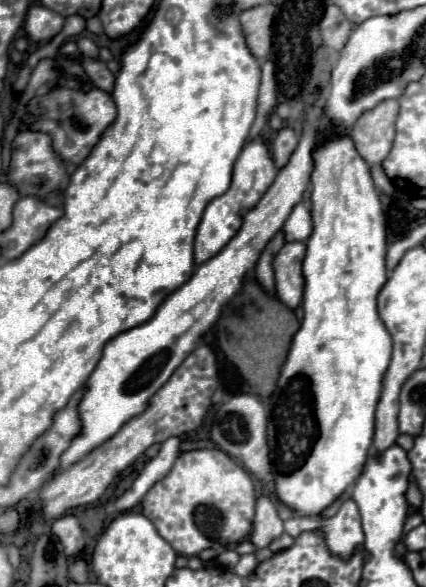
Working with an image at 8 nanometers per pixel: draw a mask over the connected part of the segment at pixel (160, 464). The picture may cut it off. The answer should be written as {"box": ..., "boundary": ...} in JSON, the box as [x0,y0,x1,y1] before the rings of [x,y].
{"box":[115,438,179,512],"boundary":[[[179,438],[165,440],[163,446],[161,446],[161,450],[159,450],[159,454],[145,464],[145,468],[141,470],[141,474],[137,476],[137,480],[133,482],[133,486],[121,498],[117,498],[117,502],[115,502],[117,510],[119,512],[127,512],[133,506],[137,506],[143,500],[143,496],[147,494],[147,490],[155,482],[159,482],[161,478],[165,478],[169,474],[169,470],[173,468],[173,462],[177,458],[177,454],[179,454]]]}

